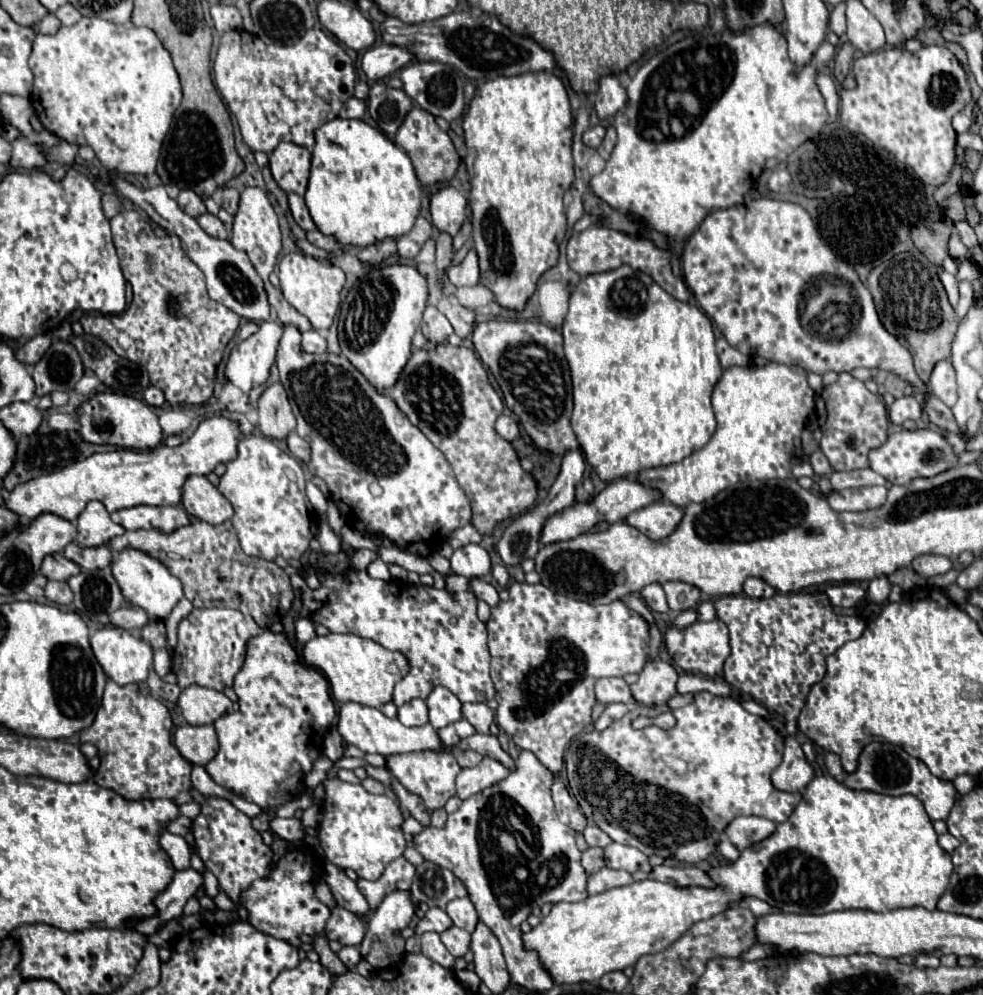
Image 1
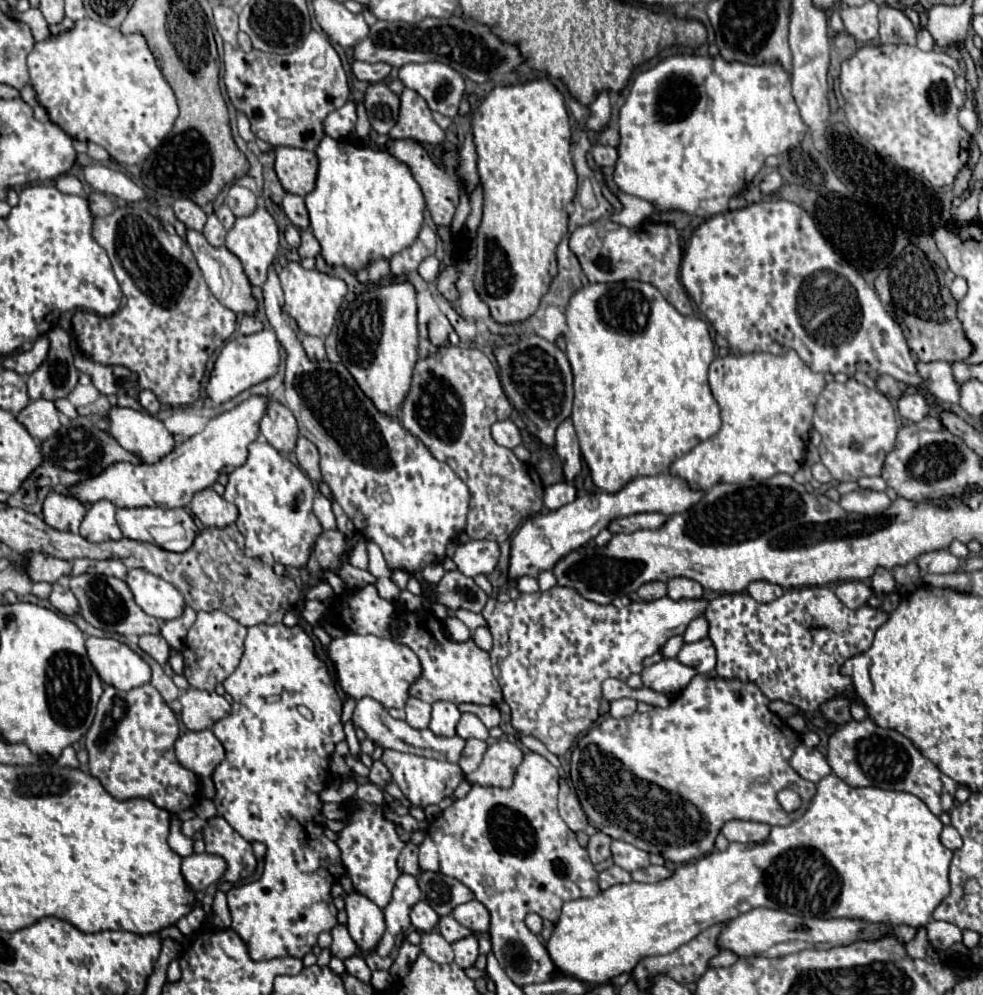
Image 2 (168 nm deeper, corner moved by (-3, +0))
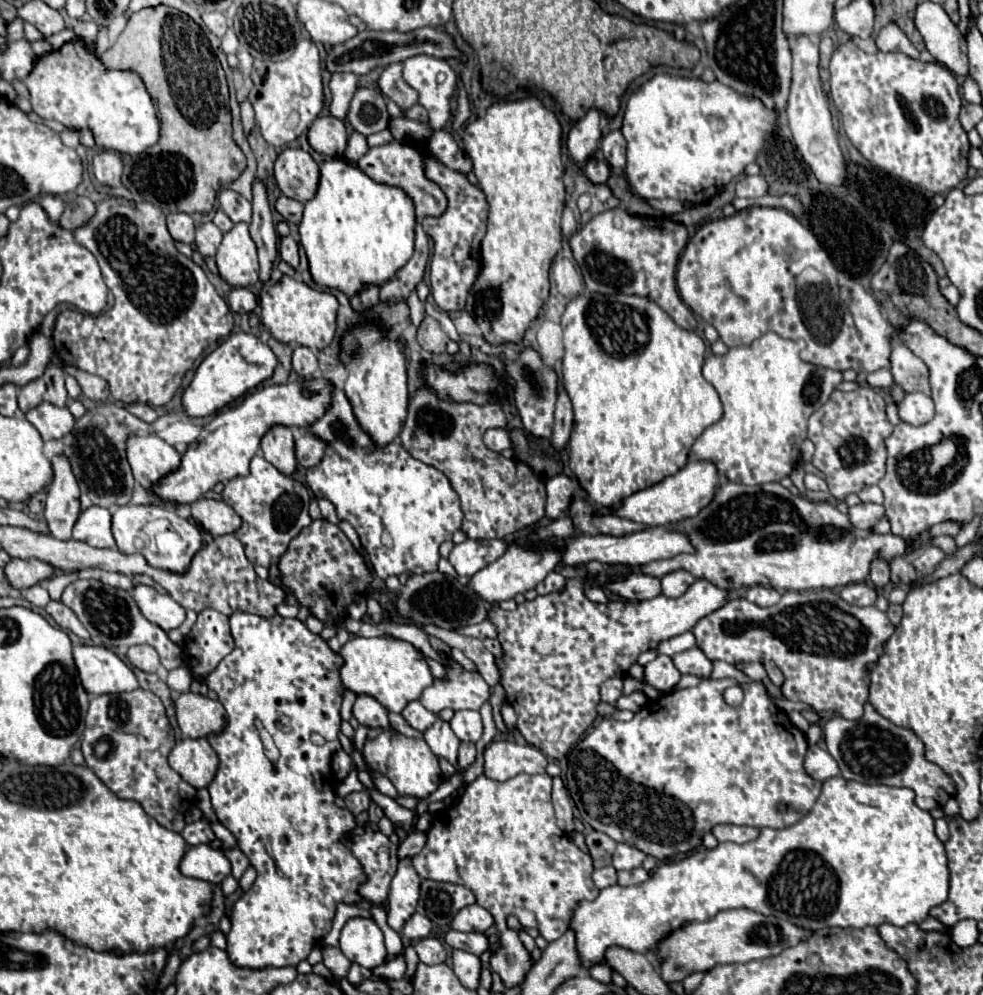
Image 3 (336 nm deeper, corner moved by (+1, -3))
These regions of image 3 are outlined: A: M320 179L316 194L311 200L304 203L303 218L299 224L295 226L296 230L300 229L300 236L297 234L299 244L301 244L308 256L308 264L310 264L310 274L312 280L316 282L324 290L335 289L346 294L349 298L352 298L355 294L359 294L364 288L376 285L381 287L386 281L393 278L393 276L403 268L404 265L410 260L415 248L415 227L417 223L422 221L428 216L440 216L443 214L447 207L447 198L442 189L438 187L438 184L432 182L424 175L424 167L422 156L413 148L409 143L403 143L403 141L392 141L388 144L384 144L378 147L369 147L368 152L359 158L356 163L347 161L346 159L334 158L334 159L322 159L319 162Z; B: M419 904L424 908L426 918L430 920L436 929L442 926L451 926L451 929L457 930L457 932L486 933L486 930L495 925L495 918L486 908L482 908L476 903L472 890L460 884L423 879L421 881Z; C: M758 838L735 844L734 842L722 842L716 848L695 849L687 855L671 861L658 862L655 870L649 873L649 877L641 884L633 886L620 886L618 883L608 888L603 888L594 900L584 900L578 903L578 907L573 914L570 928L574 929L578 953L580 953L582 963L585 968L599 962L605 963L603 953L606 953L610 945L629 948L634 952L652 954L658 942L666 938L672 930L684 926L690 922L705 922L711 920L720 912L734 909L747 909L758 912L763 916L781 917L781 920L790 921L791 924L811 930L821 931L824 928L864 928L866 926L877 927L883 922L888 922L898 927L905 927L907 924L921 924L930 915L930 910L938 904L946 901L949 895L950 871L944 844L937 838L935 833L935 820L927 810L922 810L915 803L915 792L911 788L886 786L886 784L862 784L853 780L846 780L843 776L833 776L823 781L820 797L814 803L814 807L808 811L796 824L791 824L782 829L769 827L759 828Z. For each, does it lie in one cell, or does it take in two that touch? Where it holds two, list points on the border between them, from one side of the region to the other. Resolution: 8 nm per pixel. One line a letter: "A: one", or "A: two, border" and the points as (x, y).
A: two, border (356, 163), (355, 165), (361, 171), (375, 181), (399, 187), (410, 198), (418, 221)
B: two, border (475, 903), (466, 905), (453, 918), (450, 923), (451, 925)
C: one

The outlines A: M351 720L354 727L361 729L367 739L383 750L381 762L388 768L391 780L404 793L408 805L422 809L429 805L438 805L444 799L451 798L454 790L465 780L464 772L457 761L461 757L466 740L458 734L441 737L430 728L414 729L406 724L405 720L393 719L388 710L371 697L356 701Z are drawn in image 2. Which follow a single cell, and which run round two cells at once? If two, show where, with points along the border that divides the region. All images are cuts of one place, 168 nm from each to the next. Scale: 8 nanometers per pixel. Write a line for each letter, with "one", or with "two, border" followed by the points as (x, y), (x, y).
A: two, border (383, 750), (385, 748), (392, 748), (420, 756), (456, 762)

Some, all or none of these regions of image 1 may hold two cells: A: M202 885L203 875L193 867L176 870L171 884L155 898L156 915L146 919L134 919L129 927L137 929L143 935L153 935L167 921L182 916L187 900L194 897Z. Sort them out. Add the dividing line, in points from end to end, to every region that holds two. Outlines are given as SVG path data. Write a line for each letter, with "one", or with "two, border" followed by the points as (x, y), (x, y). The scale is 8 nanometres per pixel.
A: one

